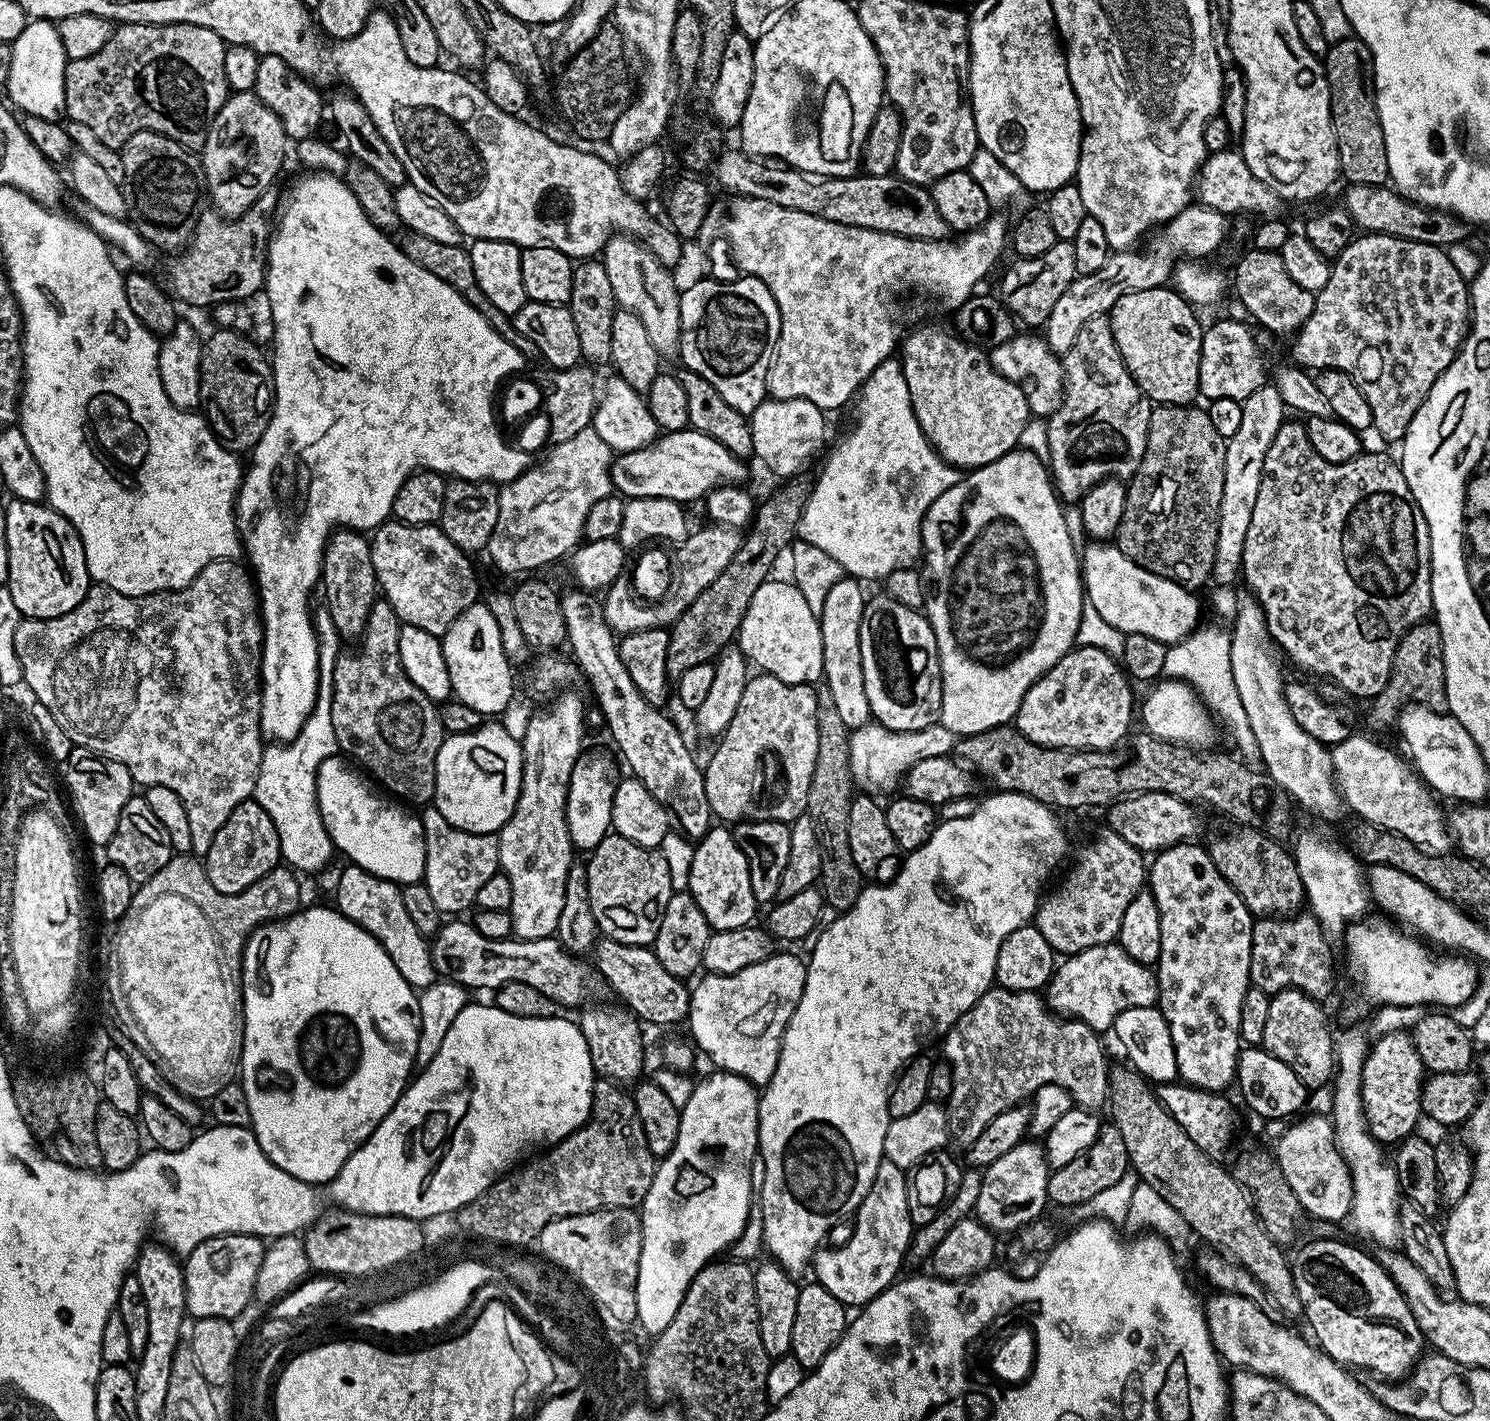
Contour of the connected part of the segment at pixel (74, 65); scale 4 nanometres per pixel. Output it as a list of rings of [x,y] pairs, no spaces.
[[[121,23],[119,26],[113,27],[112,37],[96,54],[90,54],[88,58],[69,60],[68,65],[64,67],[64,93],[66,94],[64,110],[67,119],[74,122],[82,122],[82,126],[88,127],[101,142],[106,142],[106,146],[117,150],[123,148],[129,138],[139,132],[157,132],[174,142],[178,142],[186,149],[199,150],[203,148],[206,142],[206,134],[210,130],[210,122],[214,122],[218,110],[222,110],[222,106],[228,101],[230,95],[230,89],[226,82],[225,47],[224,39],[218,34],[214,34],[214,30],[210,30],[206,26],[194,26],[193,24]]]

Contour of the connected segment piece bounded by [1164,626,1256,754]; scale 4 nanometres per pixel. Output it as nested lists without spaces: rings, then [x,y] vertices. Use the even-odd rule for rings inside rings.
[[[1197,627],[1191,636],[1169,647],[1164,676],[1189,684],[1200,695],[1201,702],[1213,717],[1218,718],[1221,725],[1224,723],[1228,727],[1233,742],[1241,748],[1239,751],[1255,753],[1254,730],[1250,730],[1250,718],[1246,718],[1246,709],[1242,707],[1242,698],[1238,698],[1238,686],[1234,686],[1234,674],[1230,670],[1232,637],[1225,629],[1223,632],[1220,628],[1204,627]]]

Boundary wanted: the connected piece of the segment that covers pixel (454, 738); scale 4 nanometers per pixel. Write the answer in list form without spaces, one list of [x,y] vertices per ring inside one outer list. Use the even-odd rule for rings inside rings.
[[[481,723],[480,727],[466,734],[445,735],[436,759],[436,798],[434,806],[458,830],[474,834],[496,834],[514,814],[518,794],[522,784],[522,762],[524,750],[519,739],[516,740],[500,724]]]

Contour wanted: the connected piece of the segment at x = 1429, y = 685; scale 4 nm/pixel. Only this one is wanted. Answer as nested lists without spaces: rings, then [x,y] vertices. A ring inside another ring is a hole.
[[[1421,622],[1409,627],[1396,647],[1388,684],[1378,695],[1371,697],[1370,704],[1372,709],[1368,712],[1368,720],[1380,728],[1388,728],[1391,724],[1393,727],[1399,721],[1400,709],[1408,704],[1421,704],[1435,712],[1448,712],[1444,643],[1438,625],[1434,622]]]

